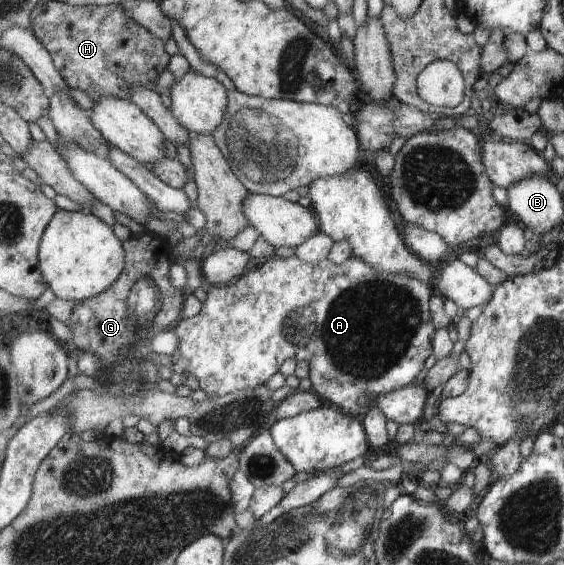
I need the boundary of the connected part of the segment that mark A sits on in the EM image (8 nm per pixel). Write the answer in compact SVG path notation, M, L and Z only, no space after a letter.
M277 255L271 256L261 267L246 273L245 277L240 277L232 283L221 286L206 286L206 294L207 299L205 299L205 303L202 305L200 314L192 318L182 318L173 329L180 339L180 345L172 355L175 365L171 370L175 373L187 373L196 377L200 383L200 389L205 390L209 397L221 397L233 391L263 386L270 377L273 377L278 372L283 361L296 359L297 362L309 363L308 377L311 380L311 391L318 395L320 402L333 405L343 412L349 411L349 413L357 415L357 399L363 394L373 396L376 399L379 396L391 393L393 390L413 384L415 377L424 368L423 364L427 357L431 355L431 349L433 349L431 341L433 341L433 335L435 335L435 327L431 323L431 313L429 313L431 287L425 282L406 274L377 272L368 262L353 255L340 266L335 265L328 259L319 261L315 265L311 262L301 261L296 255L293 255L291 258L280 258Z

